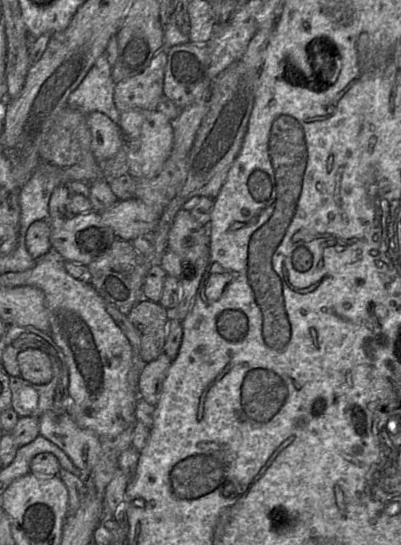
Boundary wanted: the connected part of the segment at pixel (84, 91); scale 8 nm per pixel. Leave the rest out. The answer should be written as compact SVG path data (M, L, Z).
M102 54L78 88L69 96L68 106L85 115L94 111L102 112L119 124L121 112L114 102L115 86L112 66L105 54Z

